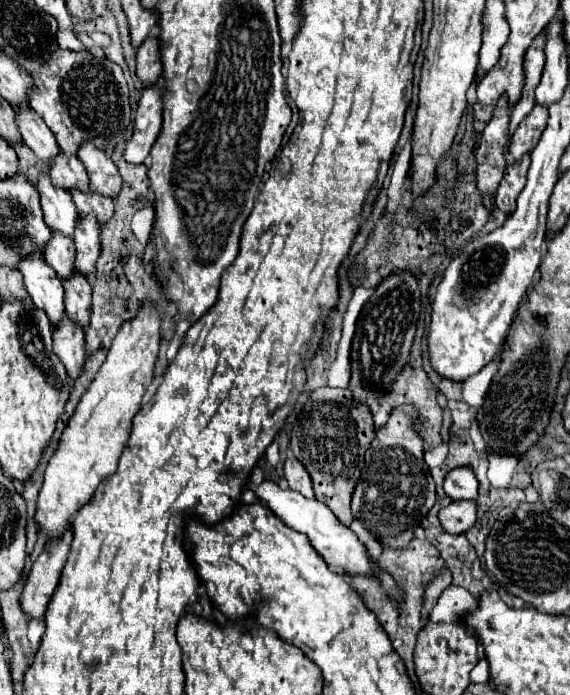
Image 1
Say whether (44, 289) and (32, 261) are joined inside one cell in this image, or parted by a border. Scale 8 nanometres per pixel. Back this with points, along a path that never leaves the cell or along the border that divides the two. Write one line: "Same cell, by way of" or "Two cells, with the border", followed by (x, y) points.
Same cell, by way of (34, 280)

